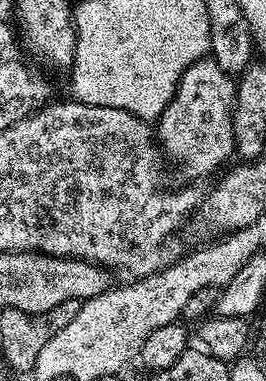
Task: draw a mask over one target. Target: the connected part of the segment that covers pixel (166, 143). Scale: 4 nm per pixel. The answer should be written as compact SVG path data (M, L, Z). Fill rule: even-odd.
M203 57L195 61L180 77L176 93L172 101L162 110L162 115L156 120L156 138L165 154L171 160L183 163L196 174L210 175L217 167L222 166L226 158L234 155L234 134L232 133L232 113L234 112L235 80L220 69L217 61L211 57Z

